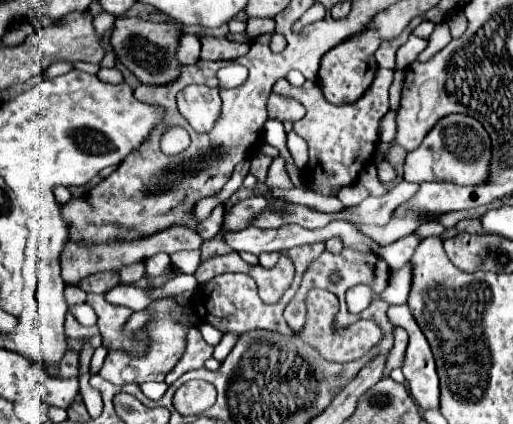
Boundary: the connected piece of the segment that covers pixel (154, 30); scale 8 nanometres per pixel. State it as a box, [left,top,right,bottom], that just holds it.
[112,18,180,84]

